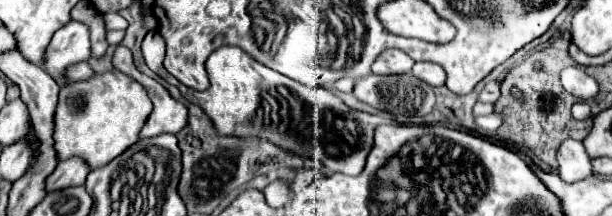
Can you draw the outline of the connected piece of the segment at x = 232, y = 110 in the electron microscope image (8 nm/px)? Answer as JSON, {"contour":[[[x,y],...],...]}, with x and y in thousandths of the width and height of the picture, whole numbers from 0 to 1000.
{"contour":[[[248,134],[239,162],[232,199],[239,301],[252,338],[258,338],[265,366],[288,394],[304,458],[310,458],[314,477],[324,477],[346,542],[350,588],[356,588],[359,625],[389,625],[389,634],[425,625],[431,644],[441,644],[444,662],[454,662],[454,681],[461,690],[471,690],[487,718],[513,727],[546,801],[585,810],[595,782],[598,718],[605,708],[605,681],[611,653],[608,644],[611,597],[624,569],[637,569],[634,551],[624,551],[618,532],[578,514],[565,495],[536,412],[493,394],[422,292],[392,218],[373,218],[373,208],[353,227],[340,264],[335,310],[343,403],[330,431],[320,431],[317,412],[304,412],[268,319],[265,301],[271,255],[268,199],[271,199],[268,171],[258,162],[255,134]]]}

